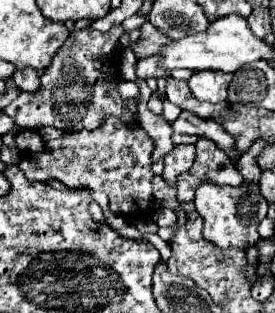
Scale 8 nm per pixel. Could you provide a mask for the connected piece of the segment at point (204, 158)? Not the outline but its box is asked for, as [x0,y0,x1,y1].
[177,139,243,205]

